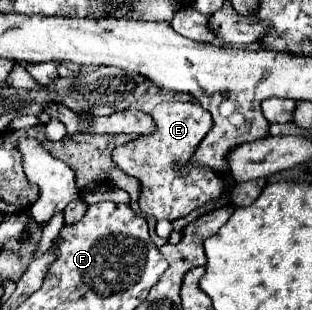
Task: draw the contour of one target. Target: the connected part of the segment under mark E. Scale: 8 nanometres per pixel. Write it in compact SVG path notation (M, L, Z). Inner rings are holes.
M173 101L171 107L163 111L163 103L159 103L151 117L157 123L157 133L153 135L141 135L135 141L129 141L125 145L119 145L113 151L113 163L127 175L137 177L141 181L141 197L139 207L145 215L155 217L157 221L177 221L185 215L189 215L193 209L201 207L207 201L219 199L223 195L223 175L215 173L211 169L189 169L187 177L177 177L173 171L173 163L187 163L205 137L205 133L211 129L211 117L201 105L195 101Z

